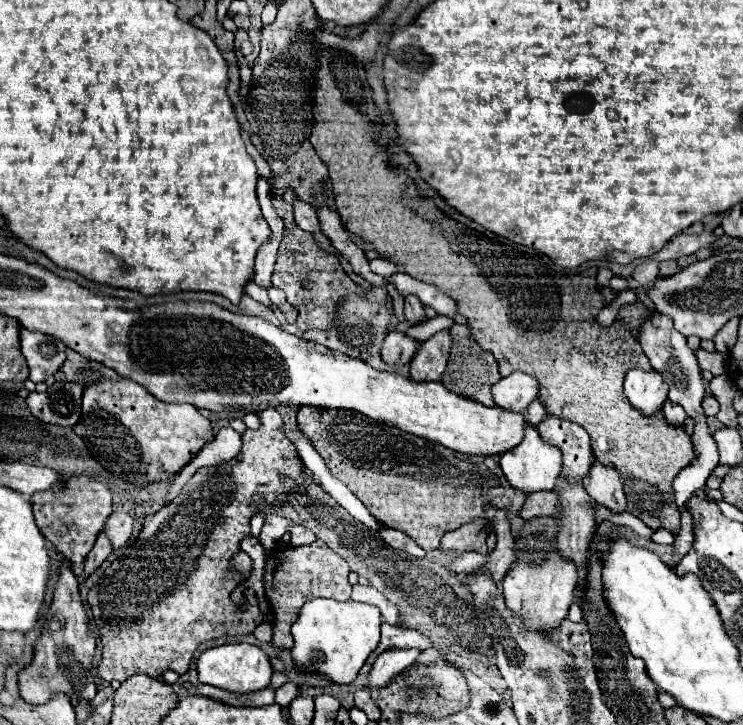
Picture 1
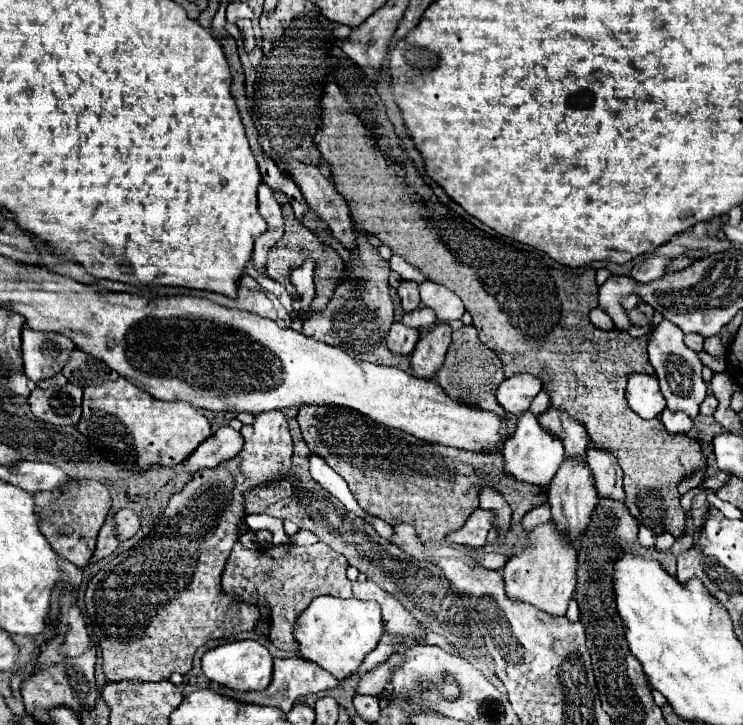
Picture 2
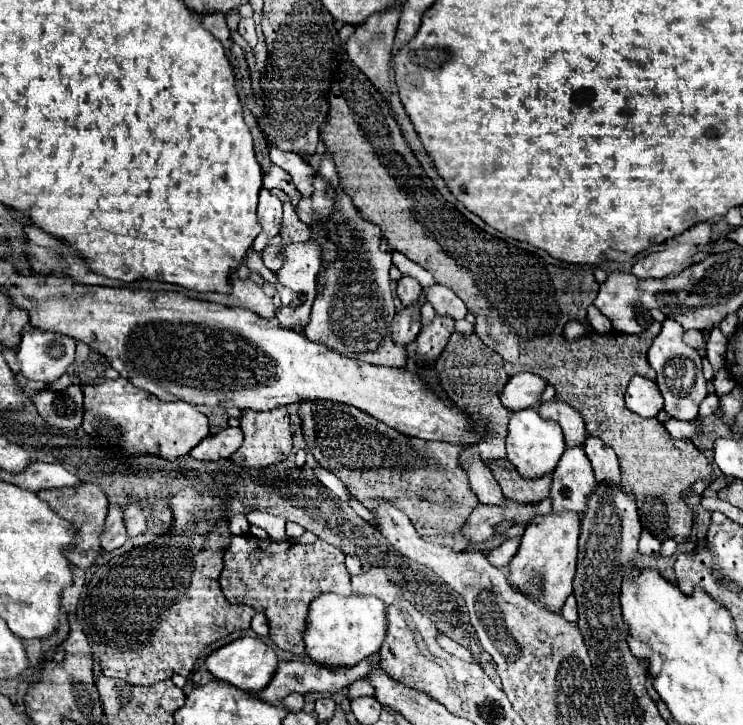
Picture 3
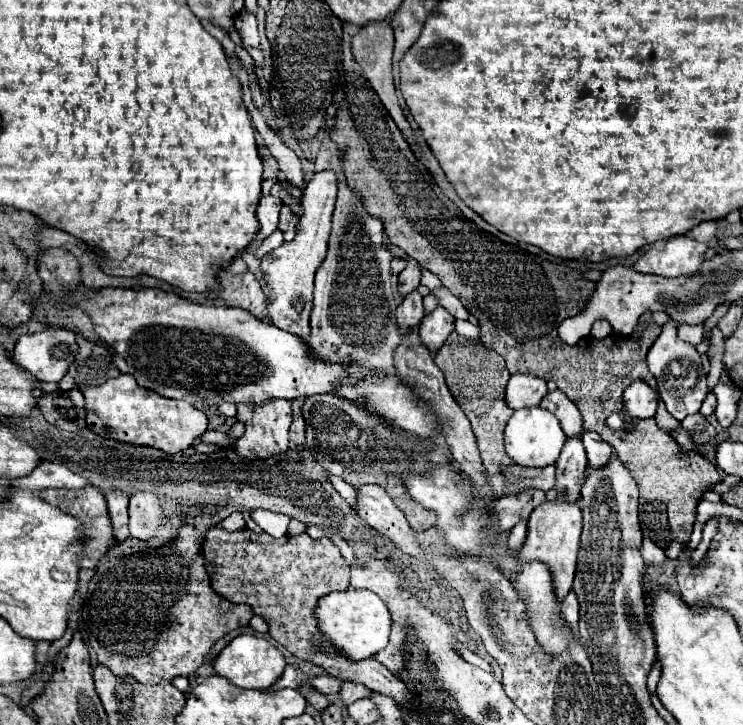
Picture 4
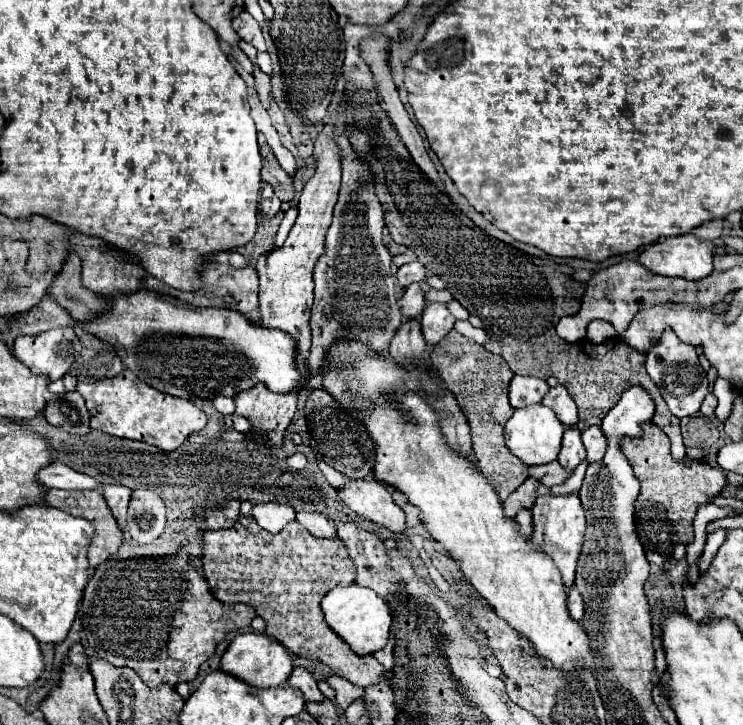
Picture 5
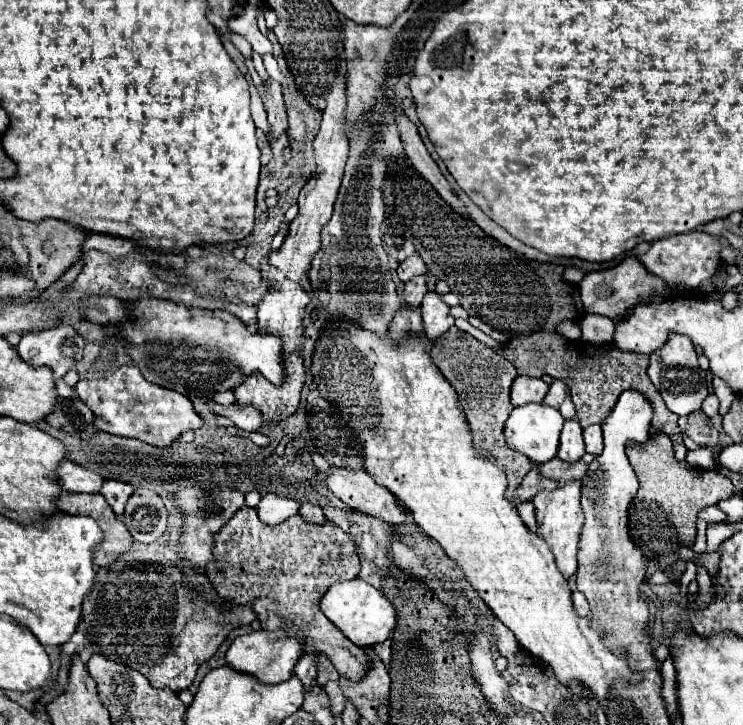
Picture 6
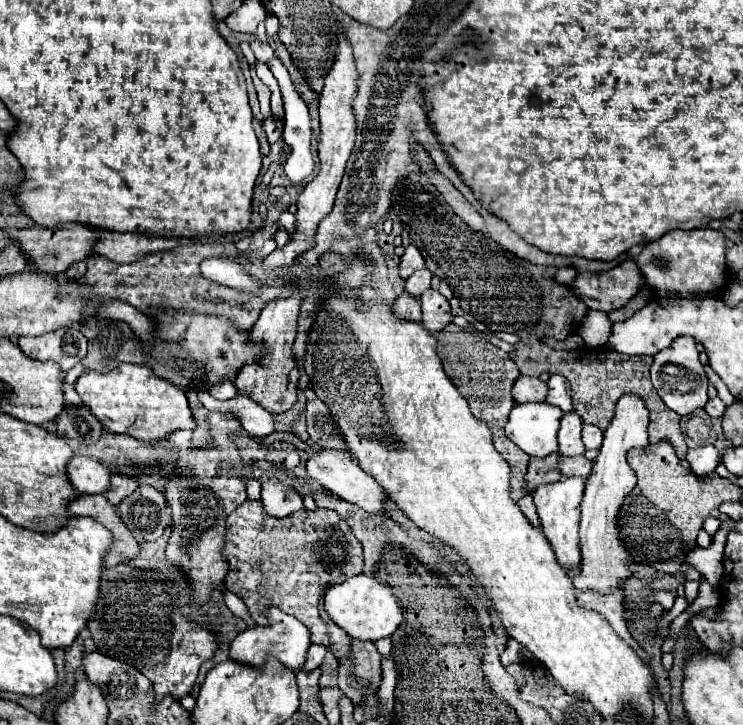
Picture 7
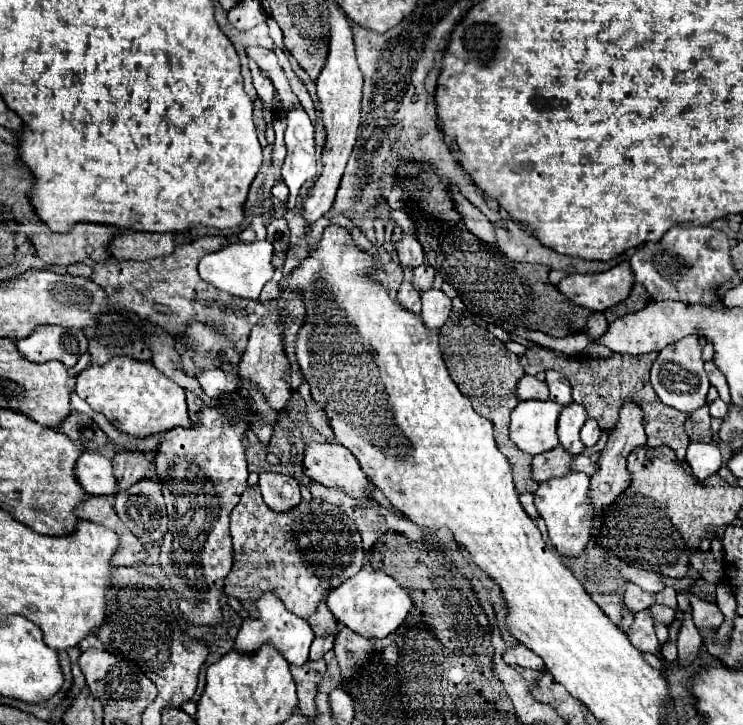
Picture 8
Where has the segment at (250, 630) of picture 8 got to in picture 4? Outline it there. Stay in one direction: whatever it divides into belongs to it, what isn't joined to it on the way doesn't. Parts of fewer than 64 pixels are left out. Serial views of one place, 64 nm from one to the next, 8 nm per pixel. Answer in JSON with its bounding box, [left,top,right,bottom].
[212,636,286,690]

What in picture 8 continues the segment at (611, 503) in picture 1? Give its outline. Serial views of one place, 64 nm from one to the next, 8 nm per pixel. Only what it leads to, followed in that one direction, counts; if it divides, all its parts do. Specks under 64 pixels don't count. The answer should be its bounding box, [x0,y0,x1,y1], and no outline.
[582,420,602,446]

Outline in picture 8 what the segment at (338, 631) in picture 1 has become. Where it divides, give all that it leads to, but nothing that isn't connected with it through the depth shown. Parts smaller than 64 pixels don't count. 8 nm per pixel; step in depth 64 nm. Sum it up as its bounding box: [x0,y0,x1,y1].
[326,566,412,638]

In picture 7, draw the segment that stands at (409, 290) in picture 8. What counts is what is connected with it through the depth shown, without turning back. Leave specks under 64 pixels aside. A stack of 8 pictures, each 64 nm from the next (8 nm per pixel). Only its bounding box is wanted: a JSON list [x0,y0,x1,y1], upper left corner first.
[394,292,420,322]

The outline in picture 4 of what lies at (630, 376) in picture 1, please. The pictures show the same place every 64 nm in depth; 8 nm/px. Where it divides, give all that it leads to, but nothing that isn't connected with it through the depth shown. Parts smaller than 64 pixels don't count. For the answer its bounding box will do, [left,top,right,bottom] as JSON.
[624,380,658,418]

